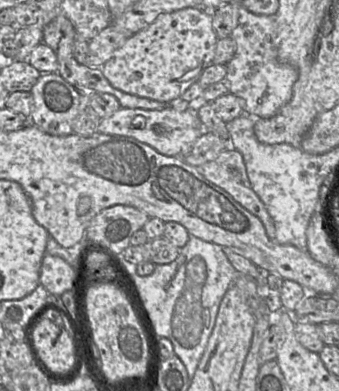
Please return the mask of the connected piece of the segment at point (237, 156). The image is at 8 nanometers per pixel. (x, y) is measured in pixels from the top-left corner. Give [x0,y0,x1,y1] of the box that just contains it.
[196,147,275,240]

